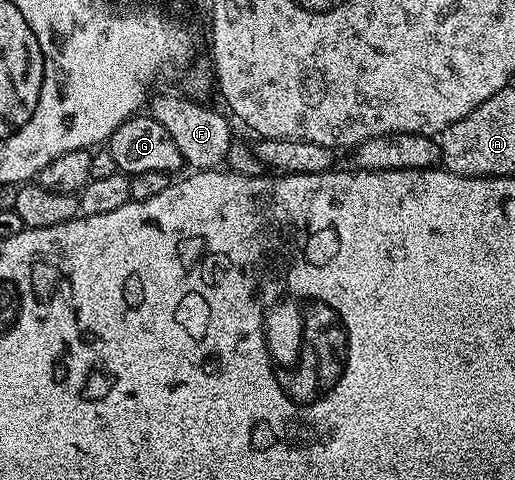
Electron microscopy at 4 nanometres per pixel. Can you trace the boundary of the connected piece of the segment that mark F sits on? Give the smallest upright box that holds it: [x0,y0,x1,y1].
[147,92,235,170]

